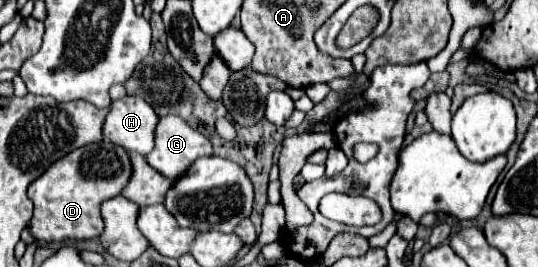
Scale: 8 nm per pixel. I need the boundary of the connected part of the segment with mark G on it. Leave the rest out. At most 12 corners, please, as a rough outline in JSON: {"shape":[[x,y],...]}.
{"shape":[[181,117],[155,127],[149,165],[167,179],[193,159],[213,155],[211,141]]}

